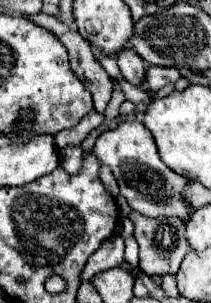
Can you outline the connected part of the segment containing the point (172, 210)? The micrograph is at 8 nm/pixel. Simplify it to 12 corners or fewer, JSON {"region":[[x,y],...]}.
{"region":[[137,120],[103,132],[93,154],[147,216],[187,218],[187,180]]}

